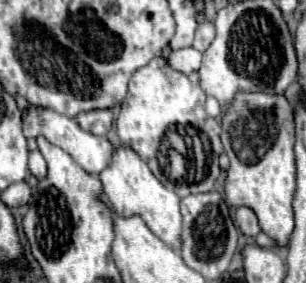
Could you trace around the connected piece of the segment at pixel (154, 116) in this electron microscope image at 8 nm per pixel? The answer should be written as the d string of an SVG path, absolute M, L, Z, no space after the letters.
M154 58L144 68L136 70L136 74L130 78L128 94L122 102L122 110L116 120L116 134L122 140L122 144L128 144L146 160L146 164L150 166L150 170L154 172L154 176L160 182L166 182L168 178L164 178L164 174L160 174L162 168L156 166L156 162L158 162L156 150L160 148L160 142L162 142L168 126L192 124L200 132L208 134L208 138L212 142L212 154L222 152L220 124L206 114L204 104L206 104L206 94L202 92L202 88L198 84L192 84L186 74L172 70L164 58Z

